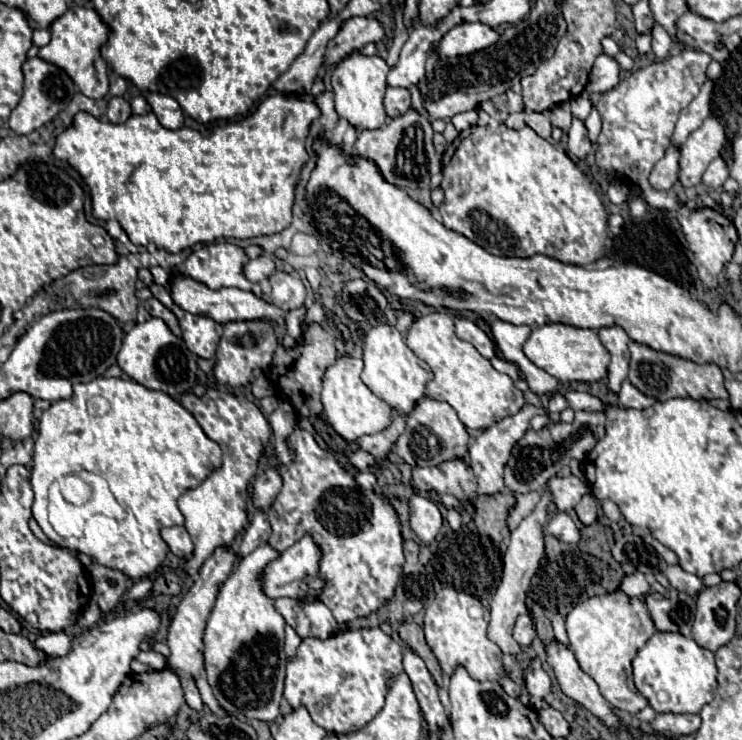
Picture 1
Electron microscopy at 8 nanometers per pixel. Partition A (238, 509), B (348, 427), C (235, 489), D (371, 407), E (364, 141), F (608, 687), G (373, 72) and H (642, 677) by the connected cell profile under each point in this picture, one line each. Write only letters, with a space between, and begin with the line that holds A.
A C
B D
E
F
G
H

